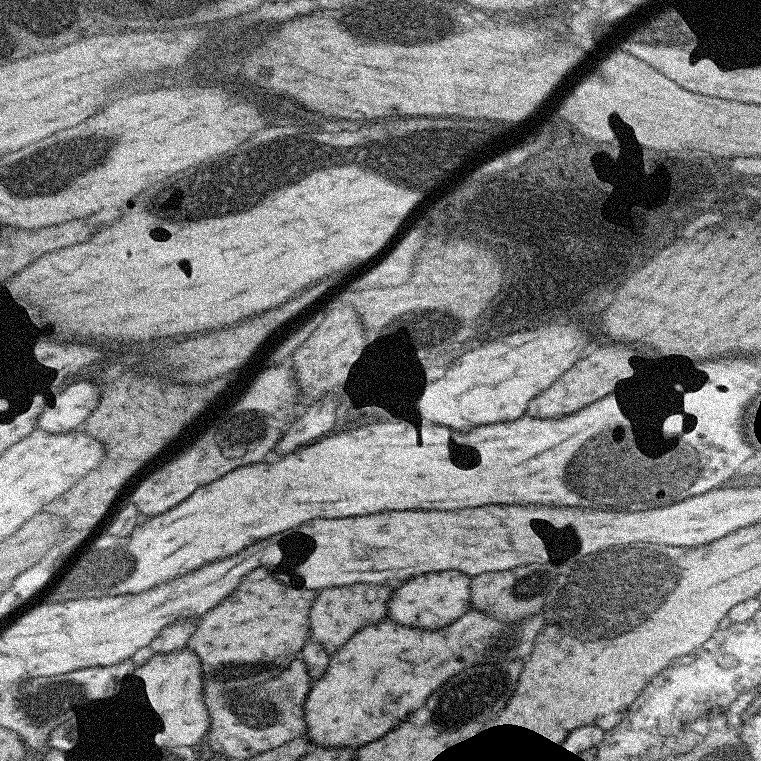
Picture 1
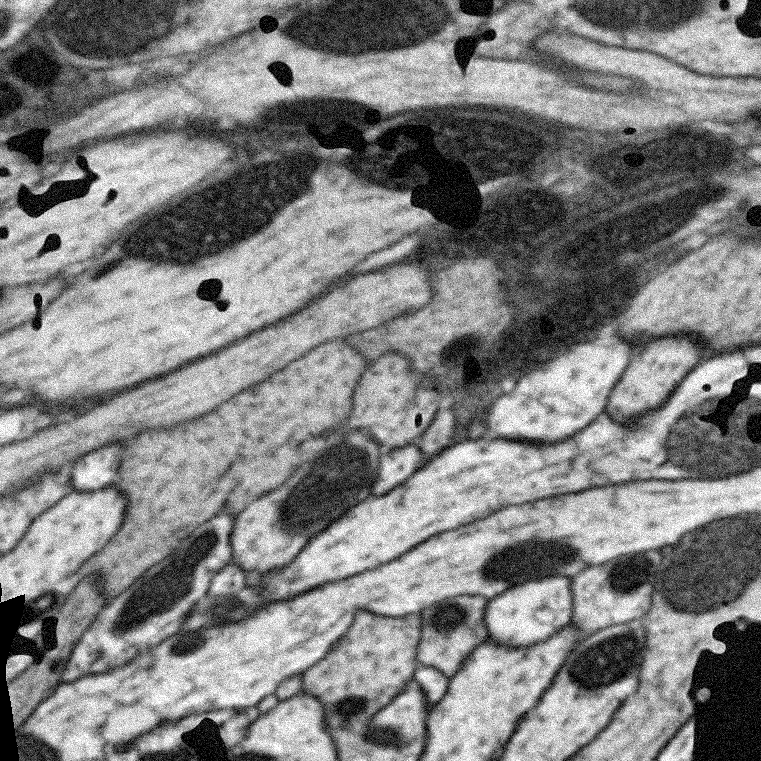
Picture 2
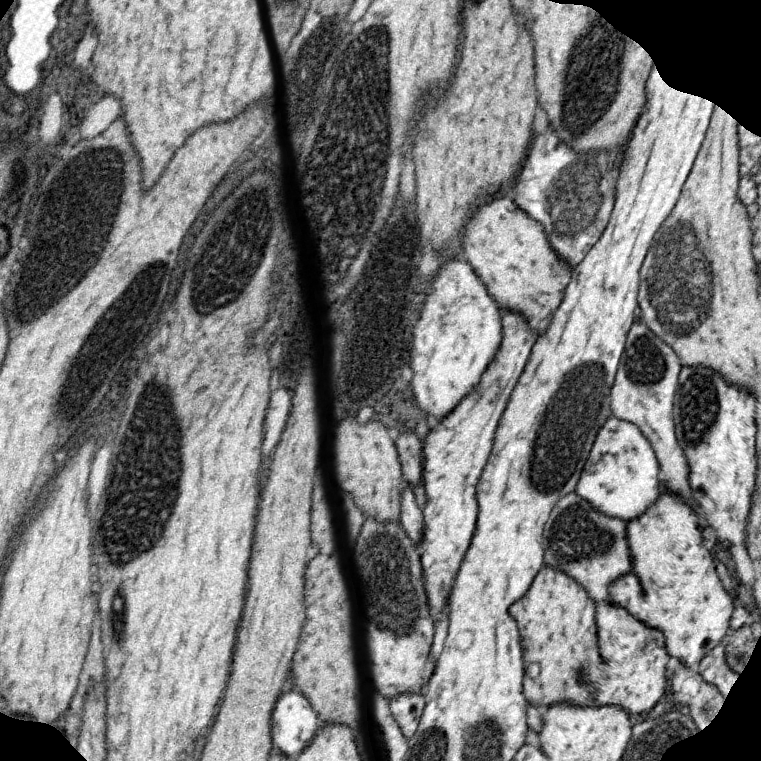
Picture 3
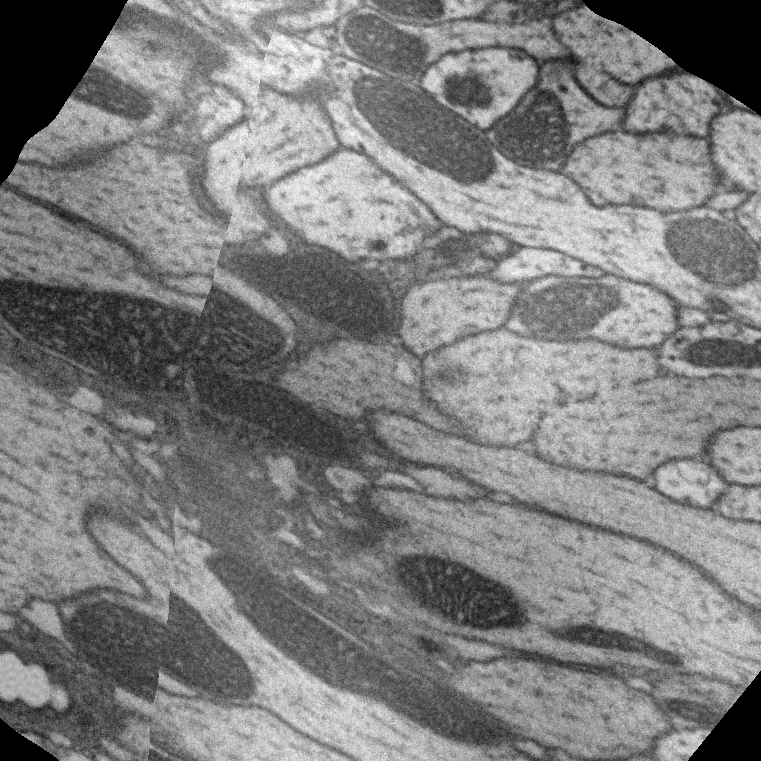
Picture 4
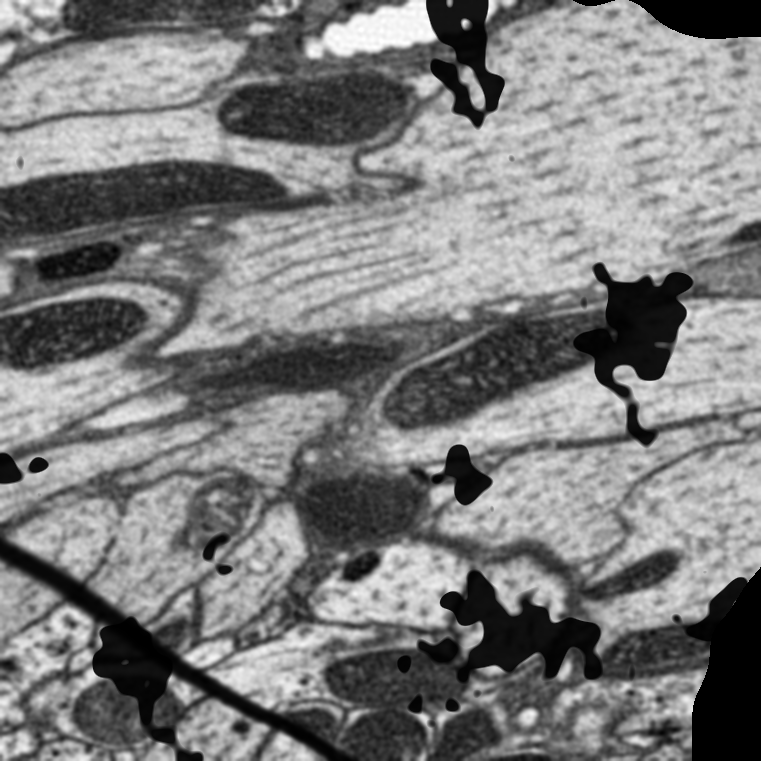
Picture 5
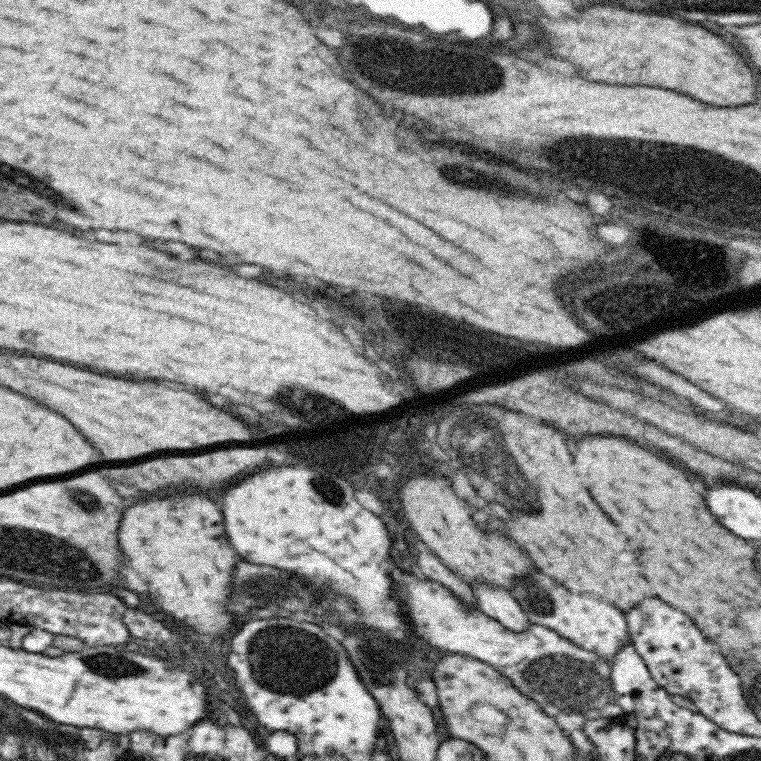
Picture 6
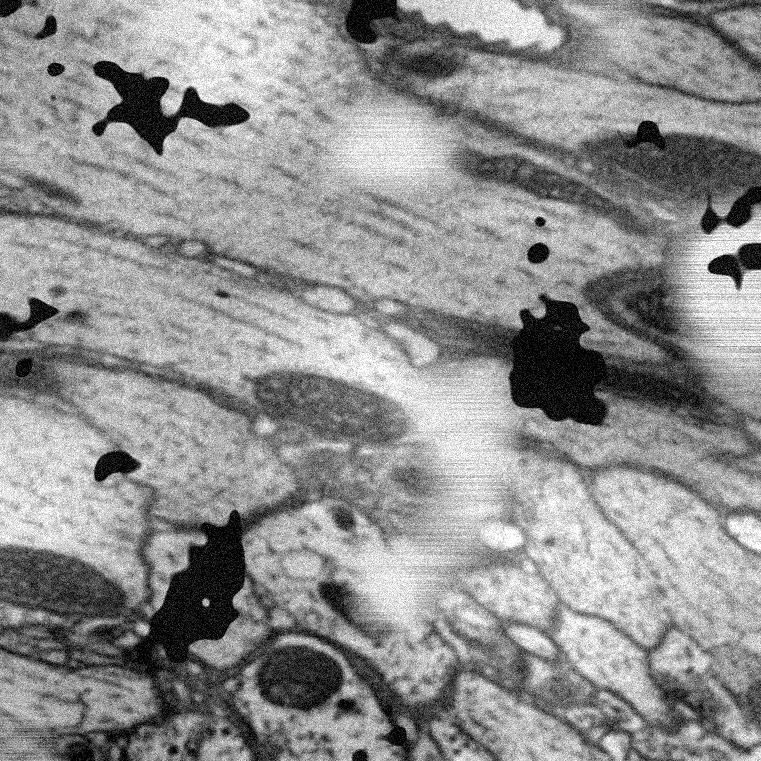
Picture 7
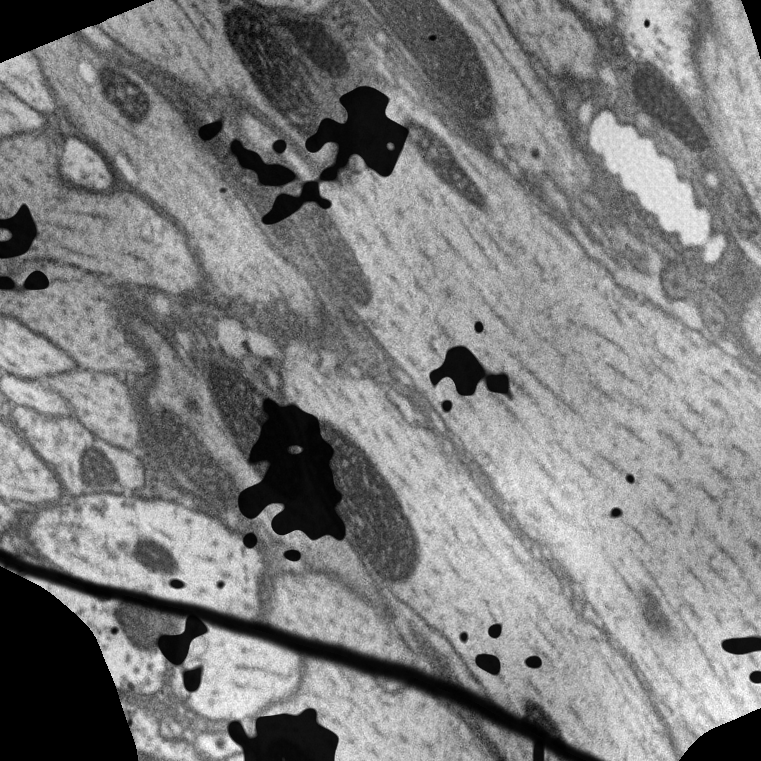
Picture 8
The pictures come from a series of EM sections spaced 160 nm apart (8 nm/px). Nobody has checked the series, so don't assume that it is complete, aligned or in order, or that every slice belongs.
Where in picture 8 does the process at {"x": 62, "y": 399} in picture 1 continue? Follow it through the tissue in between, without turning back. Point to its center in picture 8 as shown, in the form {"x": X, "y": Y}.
{"x": 80, "y": 163}

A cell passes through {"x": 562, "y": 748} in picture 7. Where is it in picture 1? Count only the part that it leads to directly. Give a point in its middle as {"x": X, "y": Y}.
{"x": 252, "y": 636}

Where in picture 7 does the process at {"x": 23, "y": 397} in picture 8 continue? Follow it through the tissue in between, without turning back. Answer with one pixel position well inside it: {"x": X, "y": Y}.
{"x": 535, "y": 641}

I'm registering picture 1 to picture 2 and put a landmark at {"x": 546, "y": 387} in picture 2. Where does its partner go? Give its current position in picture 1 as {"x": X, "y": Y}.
{"x": 460, "y": 392}

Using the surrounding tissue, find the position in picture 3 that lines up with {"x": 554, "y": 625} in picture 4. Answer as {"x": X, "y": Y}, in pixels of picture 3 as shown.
{"x": 122, "y": 632}

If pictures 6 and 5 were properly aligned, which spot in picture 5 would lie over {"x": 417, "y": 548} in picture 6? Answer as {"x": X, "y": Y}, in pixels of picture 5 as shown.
{"x": 262, "y": 626}

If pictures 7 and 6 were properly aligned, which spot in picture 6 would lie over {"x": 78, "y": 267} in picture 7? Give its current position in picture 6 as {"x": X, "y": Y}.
{"x": 81, "y": 278}

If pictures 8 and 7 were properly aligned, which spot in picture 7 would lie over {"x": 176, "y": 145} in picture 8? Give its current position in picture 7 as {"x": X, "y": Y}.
{"x": 741, "y": 456}

